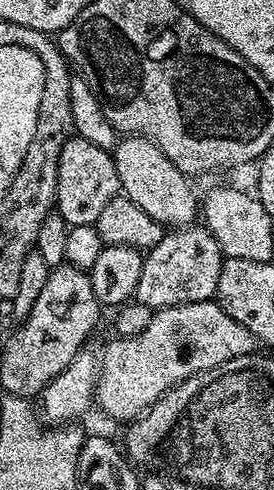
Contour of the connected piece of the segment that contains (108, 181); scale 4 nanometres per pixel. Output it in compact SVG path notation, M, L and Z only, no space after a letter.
M76 134L70 136L58 158L58 182L55 212L64 218L69 226L96 225L99 214L107 202L121 192L119 174L115 170L112 155L106 149L87 142Z

